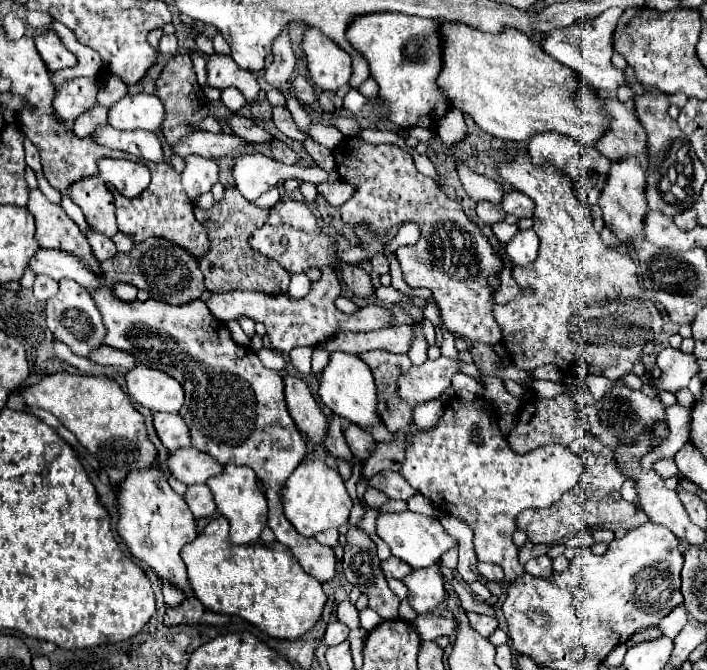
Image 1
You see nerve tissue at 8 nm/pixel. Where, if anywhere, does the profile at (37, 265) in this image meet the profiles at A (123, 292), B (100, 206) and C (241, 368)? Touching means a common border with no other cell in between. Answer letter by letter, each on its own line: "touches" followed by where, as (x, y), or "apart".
A: apart
B: apart
C: touches (78, 261)

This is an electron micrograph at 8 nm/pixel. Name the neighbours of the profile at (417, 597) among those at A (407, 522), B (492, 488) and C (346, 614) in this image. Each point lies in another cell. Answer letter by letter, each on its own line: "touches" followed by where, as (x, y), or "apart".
A: touches (424, 566)
B: apart
C: apart

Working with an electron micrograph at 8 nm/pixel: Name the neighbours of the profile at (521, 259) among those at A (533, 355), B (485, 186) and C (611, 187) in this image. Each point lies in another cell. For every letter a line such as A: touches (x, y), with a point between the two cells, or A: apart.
A: touches (538, 251)
B: apart
C: apart

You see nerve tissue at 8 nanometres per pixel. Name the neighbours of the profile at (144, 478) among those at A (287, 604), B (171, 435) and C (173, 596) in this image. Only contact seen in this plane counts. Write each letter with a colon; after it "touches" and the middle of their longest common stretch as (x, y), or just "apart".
A: touches (183, 559)
B: apart
C: touches (174, 584)

